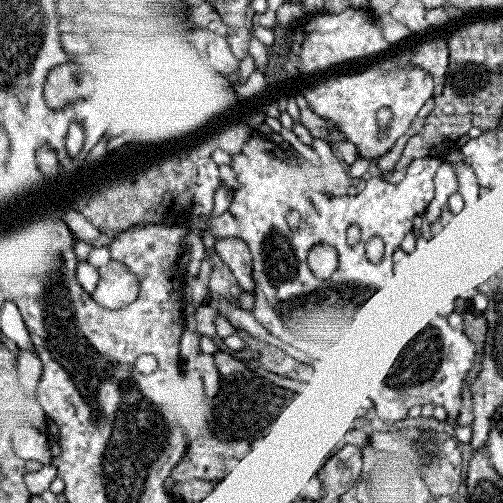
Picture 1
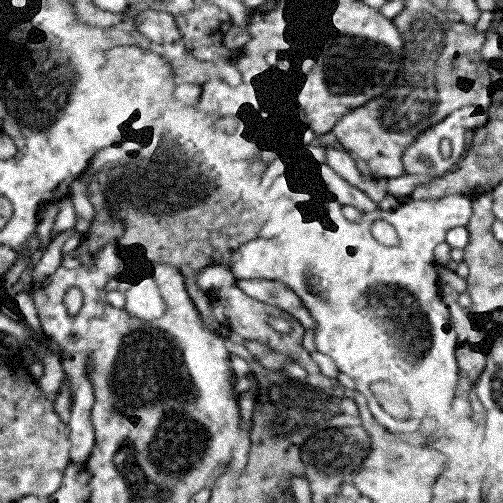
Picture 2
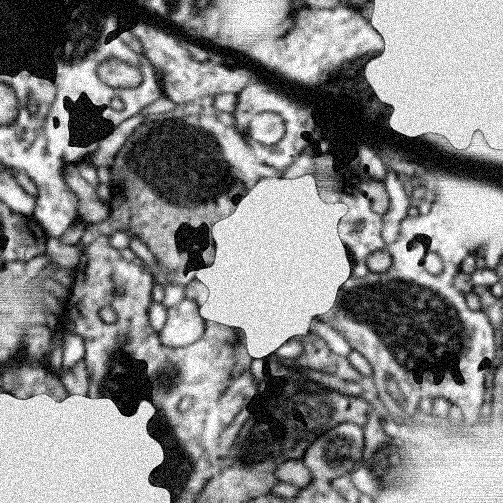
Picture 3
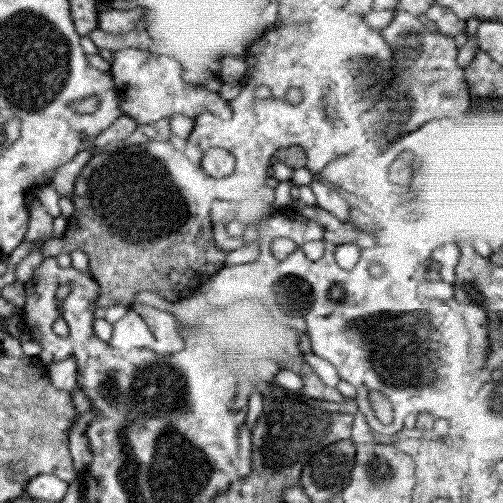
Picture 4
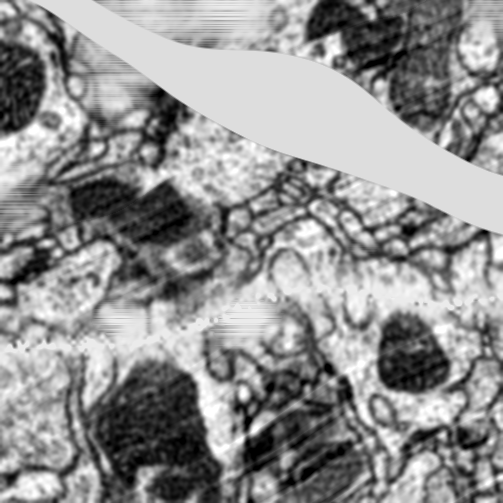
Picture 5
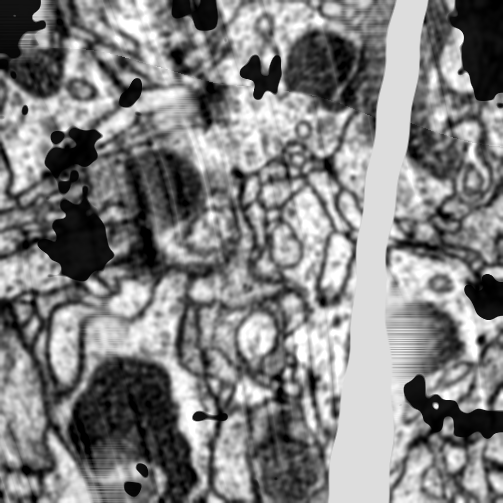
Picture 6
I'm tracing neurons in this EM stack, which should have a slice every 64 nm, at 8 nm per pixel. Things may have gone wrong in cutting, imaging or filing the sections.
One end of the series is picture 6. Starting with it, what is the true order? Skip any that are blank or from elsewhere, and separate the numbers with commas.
6, 5, 2, 4, 3, 1

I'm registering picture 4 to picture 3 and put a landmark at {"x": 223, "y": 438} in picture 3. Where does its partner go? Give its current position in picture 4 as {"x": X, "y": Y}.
{"x": 237, "y": 449}

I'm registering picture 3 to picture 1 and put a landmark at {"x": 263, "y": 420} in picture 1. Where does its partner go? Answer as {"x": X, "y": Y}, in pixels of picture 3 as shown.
{"x": 294, "y": 437}

